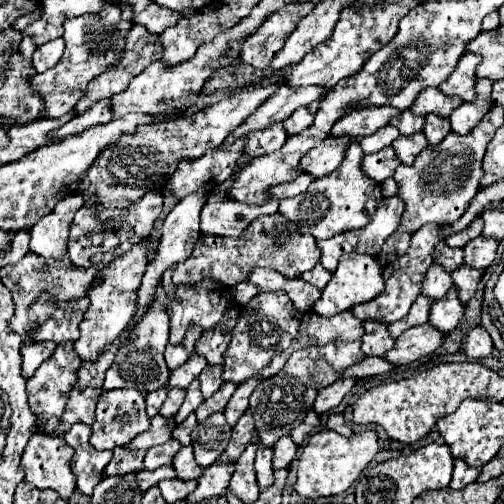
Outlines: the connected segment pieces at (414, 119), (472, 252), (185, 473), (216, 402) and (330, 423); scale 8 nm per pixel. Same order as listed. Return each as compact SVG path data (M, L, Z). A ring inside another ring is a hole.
M403 112L401 116L395 116L389 120L391 126L395 126L401 134L415 134L415 132L421 132L423 130L423 124L425 124L425 116L415 116L413 112Z
M479 236L475 240L471 240L469 244L465 244L465 262L471 266L471 268L479 268L479 270L485 270L493 264L495 260L495 254L497 254L497 248L499 248L499 240L495 238L487 238L487 236Z
M183 446L177 452L177 456L173 460L173 466L177 470L179 480L197 480L203 472L203 468L193 458L193 446Z
M225 382L211 398L207 398L207 400L197 408L197 412L195 412L195 414L197 414L197 420L203 422L203 420L207 420L211 414L225 410L225 406L227 406L227 402L229 402L229 398L233 396L235 390L237 390L237 384Z
M331 414L329 420L327 420L327 428L329 428L329 430L335 430L335 432L341 434L341 436L351 436L351 434L353 434L351 428L345 424L345 420L343 420L341 414Z

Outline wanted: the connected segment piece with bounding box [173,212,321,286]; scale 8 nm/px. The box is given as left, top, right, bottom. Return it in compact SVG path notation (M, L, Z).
M275 212L275 214L269 214L269 216L257 216L239 238L199 236L193 254L183 264L175 266L175 270L173 270L173 284L175 286L179 286L179 284L195 286L203 278L209 278L211 282L219 282L219 284L225 284L225 286L235 286L237 282L243 282L247 278L247 272L253 270L253 268L271 268L271 270L277 270L279 274L283 274L287 278L299 278L303 272L311 270L319 262L319 256L321 256L321 250L317 248L315 238L313 236L303 236L295 228L295 224L287 224L283 220L283 216L279 216L279 212Z

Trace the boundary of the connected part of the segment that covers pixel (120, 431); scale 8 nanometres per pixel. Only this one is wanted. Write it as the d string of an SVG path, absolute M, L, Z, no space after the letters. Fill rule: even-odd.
M123 388L123 390L107 390L103 392L97 408L97 420L93 424L91 432L91 446L95 450L111 450L117 446L125 446L131 442L137 434L145 432L149 428L149 416L145 412L145 398L135 388Z

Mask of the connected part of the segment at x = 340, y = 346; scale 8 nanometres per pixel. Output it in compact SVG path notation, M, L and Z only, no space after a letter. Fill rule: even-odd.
M331 342L325 346L311 346L311 348L303 348L291 354L291 358L287 360L285 368L267 378L261 380L259 386L255 388L255 392L251 394L251 406L249 412L255 418L255 426L259 430L259 438L263 446L273 446L281 436L289 434L295 426L299 426L303 422L303 418L307 416L307 410L313 408L313 402L317 398L317 392L323 386L333 384L335 380L339 380L343 376L343 370L361 362L365 356L361 352L361 342Z

